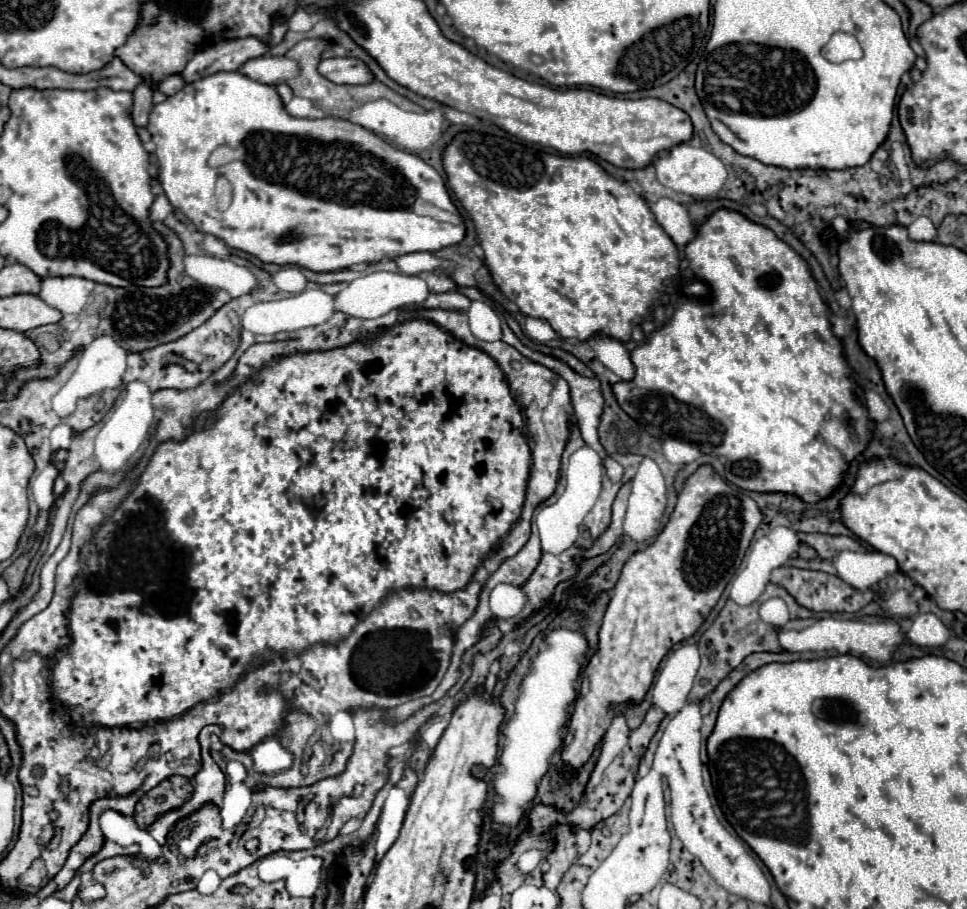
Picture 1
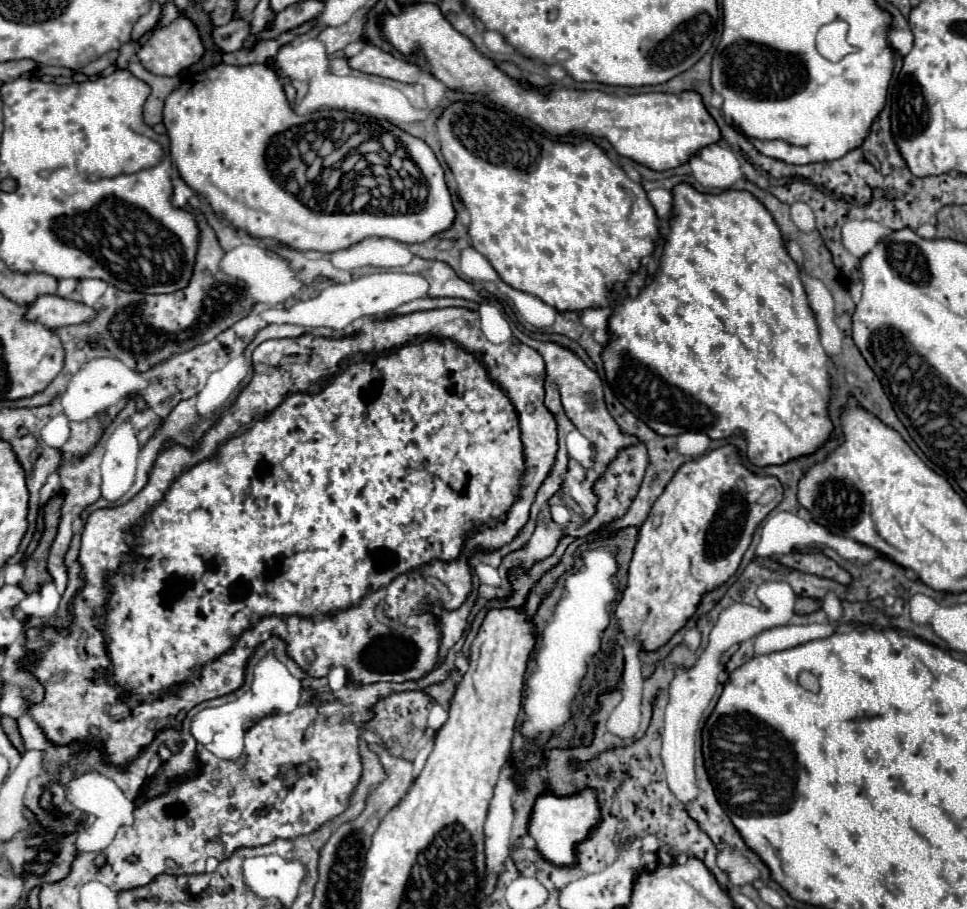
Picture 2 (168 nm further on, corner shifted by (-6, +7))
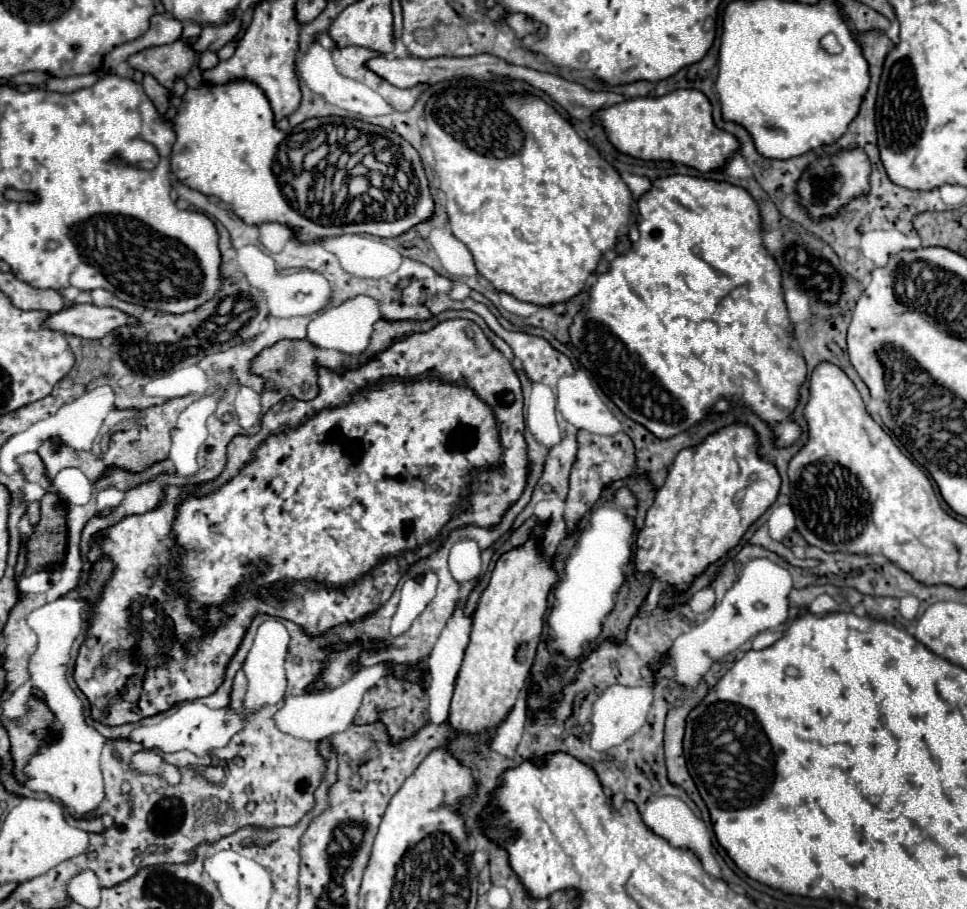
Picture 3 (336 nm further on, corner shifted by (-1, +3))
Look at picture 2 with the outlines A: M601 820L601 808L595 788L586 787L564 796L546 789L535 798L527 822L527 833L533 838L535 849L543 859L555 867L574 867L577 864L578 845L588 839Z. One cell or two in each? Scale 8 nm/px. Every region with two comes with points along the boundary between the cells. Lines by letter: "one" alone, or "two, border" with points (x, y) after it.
A: one

